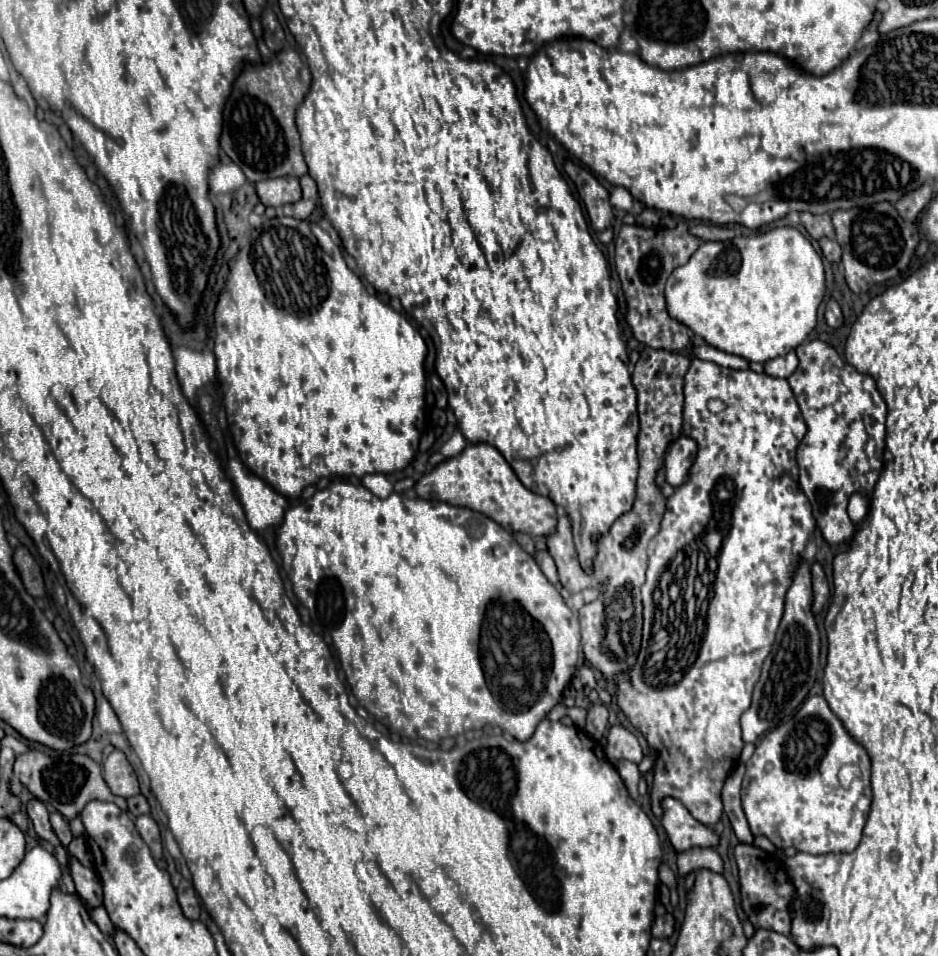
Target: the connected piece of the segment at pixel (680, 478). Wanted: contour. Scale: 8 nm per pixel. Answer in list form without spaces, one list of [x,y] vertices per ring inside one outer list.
[[[687,436],[677,438],[669,446],[667,458],[665,458],[665,476],[673,488],[679,488],[683,482],[687,482],[695,452],[697,452],[697,444]]]

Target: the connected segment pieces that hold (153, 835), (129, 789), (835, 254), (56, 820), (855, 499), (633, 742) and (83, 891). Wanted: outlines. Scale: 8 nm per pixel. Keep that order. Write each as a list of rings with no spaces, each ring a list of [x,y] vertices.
[[[143,814],[143,816],[137,816],[135,826],[137,826],[141,838],[145,840],[145,844],[149,846],[153,858],[159,860],[163,856],[163,846],[161,846],[161,834],[159,834],[157,822],[149,814]]]
[[[113,750],[105,764],[103,764],[103,772],[105,772],[105,782],[111,788],[111,792],[115,796],[135,796],[139,794],[139,782],[137,776],[133,772],[133,766],[127,762],[125,754],[121,750]]]
[[[821,238],[819,244],[821,244],[821,250],[823,250],[823,254],[825,254],[825,258],[829,262],[833,262],[833,264],[839,264],[841,262],[841,246],[839,246],[837,240]]]
[[[53,812],[51,814],[51,828],[53,828],[53,832],[55,832],[55,836],[61,840],[61,844],[63,846],[67,846],[69,842],[71,842],[71,830],[69,830],[69,824],[67,824],[67,820],[59,814],[59,812]]]
[[[855,494],[855,496],[851,496],[851,500],[849,500],[847,512],[849,512],[851,520],[857,524],[857,522],[861,522],[861,520],[867,516],[867,508],[869,508],[867,498],[861,496],[861,494]]]
[[[613,726],[607,734],[607,748],[605,754],[611,762],[615,760],[631,760],[639,764],[643,760],[643,750],[639,746],[639,740],[623,726]]]
[[[71,856],[69,860],[69,872],[75,882],[77,894],[89,902],[89,906],[99,906],[103,900],[103,890],[101,890],[101,880],[95,870],[89,870],[79,864],[77,858]]]

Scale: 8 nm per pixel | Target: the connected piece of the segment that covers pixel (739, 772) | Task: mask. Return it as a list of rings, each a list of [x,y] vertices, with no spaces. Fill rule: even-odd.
[[[741,764],[733,770],[733,774],[727,776],[721,800],[723,800],[723,810],[731,820],[731,826],[737,834],[737,839],[741,843],[753,844],[754,836],[749,828],[745,812],[741,803],[742,781],[745,773],[745,765]]]

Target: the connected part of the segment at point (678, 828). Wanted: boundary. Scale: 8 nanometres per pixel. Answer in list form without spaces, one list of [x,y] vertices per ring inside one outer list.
[[[667,796],[661,800],[661,808],[663,808],[661,818],[663,828],[667,830],[669,840],[677,852],[689,850],[693,846],[707,846],[707,848],[717,846],[719,838],[707,826],[697,822],[679,800]]]

